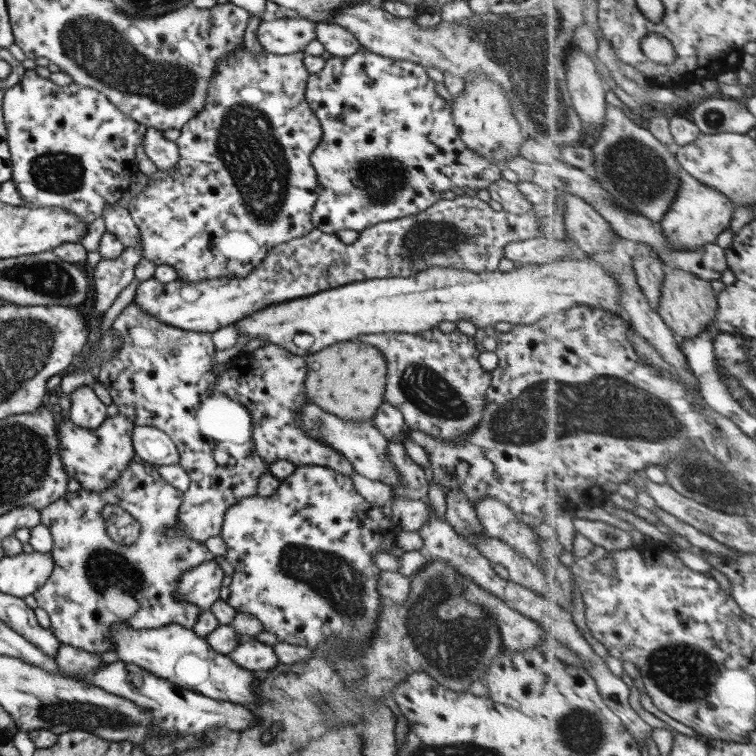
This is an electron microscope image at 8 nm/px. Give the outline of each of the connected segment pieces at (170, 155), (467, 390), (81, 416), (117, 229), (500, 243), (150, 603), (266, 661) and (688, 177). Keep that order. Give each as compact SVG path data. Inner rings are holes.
M147 128L143 135L144 152L146 156L161 171L174 171L179 161L179 150L176 141L170 141L164 137L159 128Z
M437 327L416 335L396 332L361 335L354 341L370 344L383 353L388 368L384 404L392 404L402 411L404 422L411 430L420 430L446 442L456 442L467 439L468 434L480 424L492 375L479 364L478 358L483 349L476 338L468 338L458 329L450 334L443 334Z
M82 386L70 394L72 405L70 417L80 428L98 428L108 417L106 407L96 396L92 387Z
M106 204L102 217L105 220L105 226L108 231L116 234L118 240L124 246L138 246L141 240L141 232L130 216L127 207L116 204Z
M459 194L453 200L442 199L422 212L396 220L373 224L359 232L358 238L352 244L344 244L335 234L322 232L312 228L308 234L294 240L288 240L272 248L260 266L256 266L244 278L218 278L202 280L202 282L184 282L176 279L168 284L162 284L156 277L151 277L138 284L133 302L140 306L142 312L154 316L161 324L189 330L189 332L214 333L218 329L236 323L262 308L274 303L299 299L303 296L315 295L317 292L331 288L343 287L345 284L357 283L370 279L407 277L430 267L458 267L472 272L494 272L504 257L504 249L512 241L526 240L547 233L543 222L548 220L562 221L562 208L555 198L550 206L537 207L535 212L514 214L502 209L495 211L487 202L474 196Z
M132 462L120 473L116 483L104 491L88 491L82 487L76 492L67 493L40 510L40 522L50 529L54 548L51 550L54 560L53 573L44 586L33 595L40 608L44 608L50 618L49 629L61 643L80 648L90 653L114 650L112 644L112 625L126 625L138 630L160 628L170 623L180 624L191 629L198 622L200 608L189 603L175 602L174 589L184 571L191 572L192 567L215 560L214 554L205 543L186 536L168 536L168 531L178 525L178 514L182 505L183 493L168 484L157 472L156 466ZM106 503L118 505L130 513L140 523L140 536L130 546L116 544L108 532L100 511Z
M251 639L240 643L228 654L236 664L252 671L264 672L275 667L279 660L272 646Z
M680 167L680 176L683 177L683 186L680 187L680 196L676 197L672 210L668 211L662 222L664 233L680 249L704 247L708 243L716 243L718 236L731 228L736 203L722 191L703 184L684 167Z

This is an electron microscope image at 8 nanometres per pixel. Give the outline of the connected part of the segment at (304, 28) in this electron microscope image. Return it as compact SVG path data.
M304 17L262 20L256 36L266 53L278 55L303 52L316 39L316 22Z

